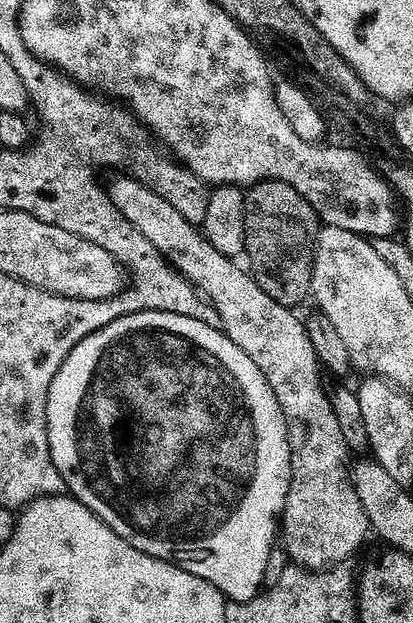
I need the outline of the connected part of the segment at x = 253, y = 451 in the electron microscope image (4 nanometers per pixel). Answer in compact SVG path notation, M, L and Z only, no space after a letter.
M140 311L119 317L107 325L103 325L103 329L83 337L83 341L79 341L79 345L75 345L75 349L71 349L71 353L67 353L63 365L59 365L59 373L55 373L55 377L51 381L51 389L47 397L47 437L51 449L51 461L55 461L55 469L59 469L68 494L83 505L87 505L87 509L94 511L106 525L115 529L115 533L119 533L119 537L123 537L131 545L135 545L135 549L156 559L162 559L168 563L174 563L177 567L187 569L187 573L195 573L195 577L203 577L203 581L211 581L211 585L215 585L215 589L219 589L226 600L234 603L246 603L247 600L254 599L262 590L261 582L265 579L265 570L269 567L269 554L273 551L273 538L275 540L278 538L279 520L282 511L285 510L287 493L291 485L291 453L289 452L287 425L283 413L279 409L279 401L275 401L275 393L263 377L259 365L255 365L255 361L251 361L251 357L247 357L247 353L243 349L239 349L239 345L235 345L235 341L231 341L231 337L227 337L220 327L203 325L203 321L195 321L195 317L179 317L179 313Z

